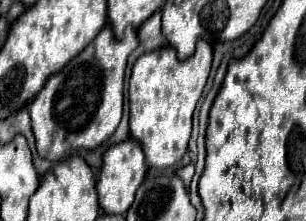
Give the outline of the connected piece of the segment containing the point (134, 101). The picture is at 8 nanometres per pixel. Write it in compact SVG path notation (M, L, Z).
M204 39L198 41L196 53L190 59L180 61L172 47L160 47L144 53L134 63L128 81L130 135L144 147L146 163L150 167L170 167L186 153L192 133L192 115L208 81L210 65L212 47L210 43L204 43Z

